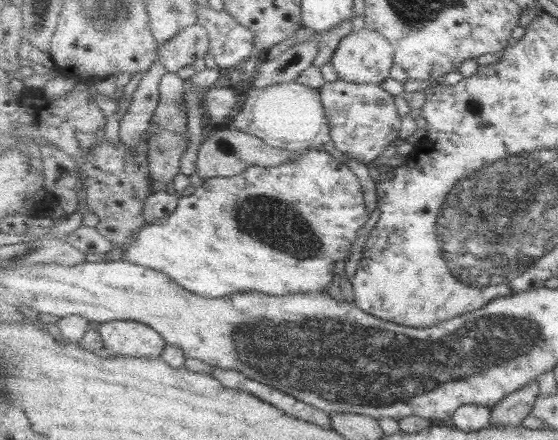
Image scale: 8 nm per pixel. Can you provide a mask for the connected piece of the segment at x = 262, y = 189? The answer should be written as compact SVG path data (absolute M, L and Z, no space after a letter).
M308 150L303 154L298 154L294 159L285 161L275 166L250 166L237 176L232 177L211 177L203 182L196 189L186 191L180 196L177 210L171 216L158 220L155 224L146 224L133 235L133 240L125 245L125 259L130 263L143 265L144 267L155 269L156 271L167 273L176 281L176 284L200 293L208 297L226 297L230 293L238 291L262 291L262 293L272 293L272 295L286 295L294 291L327 291L330 289L331 281L334 279L331 269L334 269L336 261L344 261L350 255L350 249L354 241L358 239L358 231L366 225L368 211L364 205L364 191L362 185L343 161L338 161L330 153L322 150Z

